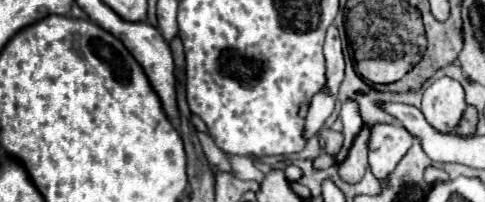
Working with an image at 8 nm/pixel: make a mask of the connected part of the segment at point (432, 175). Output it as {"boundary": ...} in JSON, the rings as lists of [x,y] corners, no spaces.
{"boundary":[[[428,166],[428,168],[424,170],[424,180],[426,180],[428,186],[432,186],[432,184],[436,184],[436,182],[448,180],[448,174],[446,174],[444,170],[436,168],[436,166]]]}

